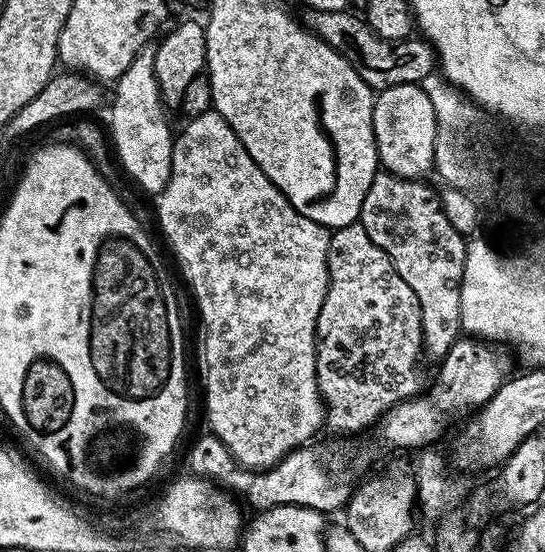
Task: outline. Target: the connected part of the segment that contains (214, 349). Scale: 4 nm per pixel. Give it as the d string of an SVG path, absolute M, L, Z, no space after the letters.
M208 111L190 118L186 122L188 125L183 130L178 130L177 136L174 138L171 146L171 178L169 183L163 188L163 192L158 194L159 201L159 225L163 228L163 233L167 236L167 241L171 244L171 249L175 252L175 257L179 260L179 269L183 272L185 280L191 284L191 293L195 296L195 305L199 308L199 317L203 320L203 361L207 364L207 421L211 424L210 432L215 434L223 441L228 451L232 453L235 460L240 465L252 470L266 470L277 464L287 453L302 446L304 443L310 442L311 436L318 431L322 425L325 425L325 413L323 417L324 398L319 392L319 376L317 375L317 359L315 358L315 350L317 348L317 334L319 331L319 316L321 315L321 307L325 303L325 295L327 294L327 285L331 282L331 271L327 268L327 257L331 254L331 233L324 225L317 224L313 219L309 219L305 215L301 215L289 203L289 199L282 191L272 183L266 175L261 171L261 167L257 167L257 163L253 163L253 159L249 155L249 151L245 151L245 147L241 143L241 139L237 139L237 135L233 131L233 127L229 127L229 123L225 123L225 119L220 113Z

